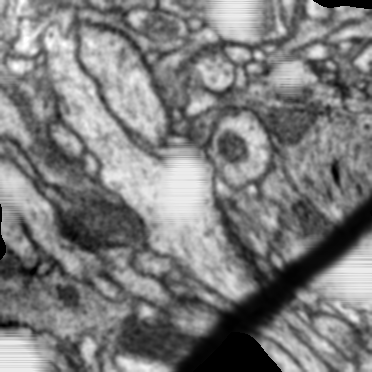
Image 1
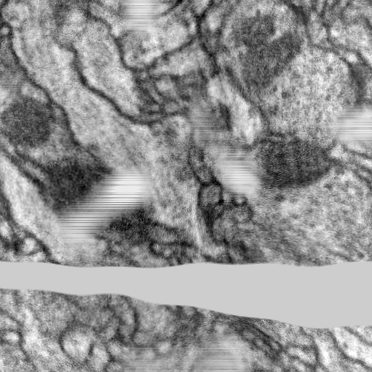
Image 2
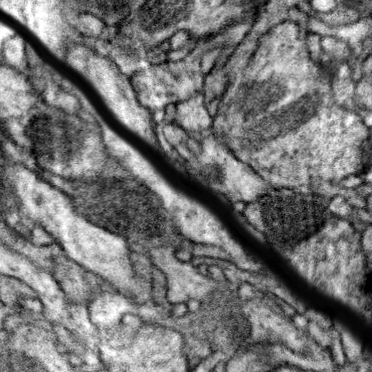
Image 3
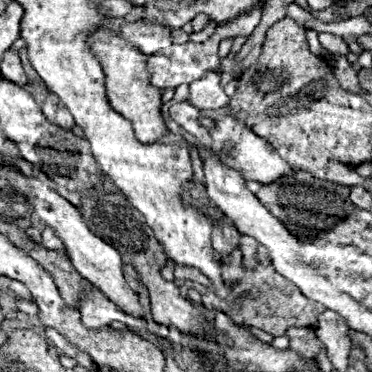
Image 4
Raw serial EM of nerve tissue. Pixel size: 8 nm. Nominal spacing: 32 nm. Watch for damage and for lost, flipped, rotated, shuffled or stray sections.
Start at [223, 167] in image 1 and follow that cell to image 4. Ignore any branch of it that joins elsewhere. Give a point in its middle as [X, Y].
[256, 159]

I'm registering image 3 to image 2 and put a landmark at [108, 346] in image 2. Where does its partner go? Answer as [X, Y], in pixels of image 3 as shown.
[140, 311]

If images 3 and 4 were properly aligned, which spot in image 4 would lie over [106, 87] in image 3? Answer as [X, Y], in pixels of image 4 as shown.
[123, 70]

